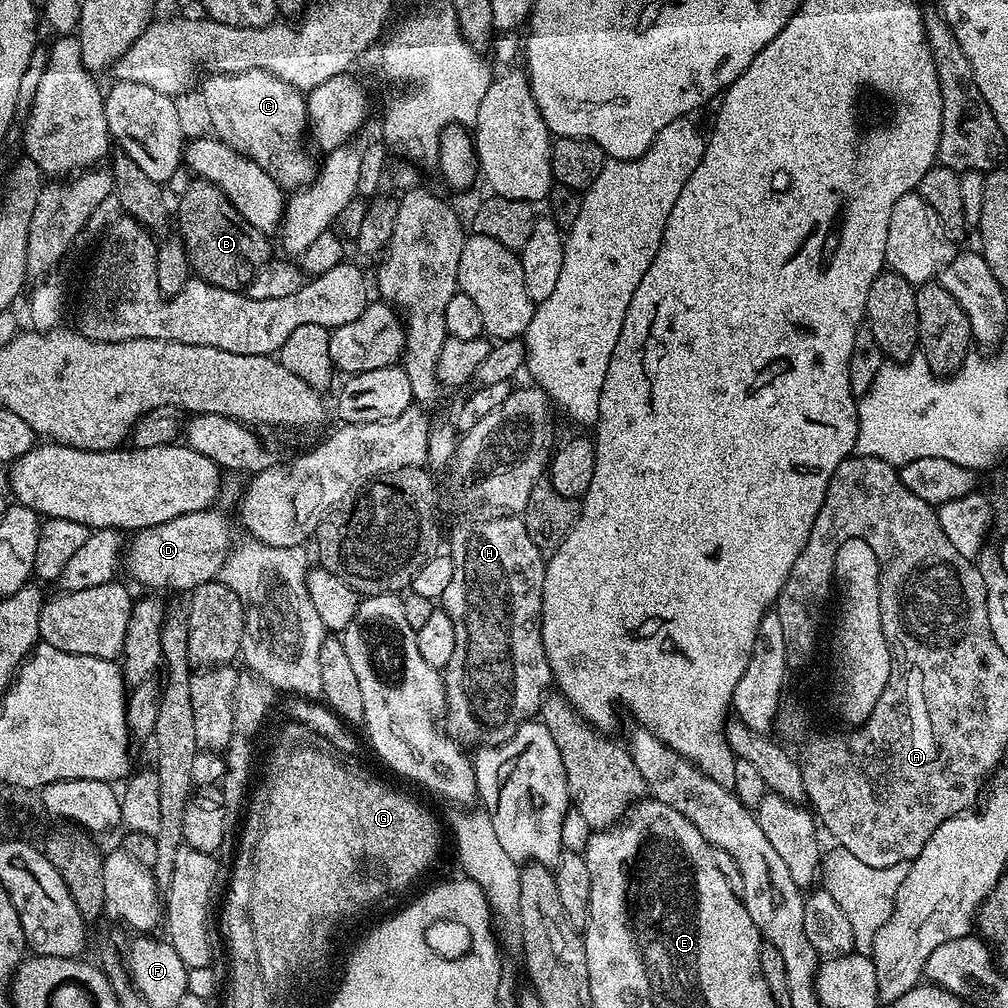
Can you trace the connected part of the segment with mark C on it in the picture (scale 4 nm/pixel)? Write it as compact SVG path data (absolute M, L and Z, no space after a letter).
M248 70L238 74L212 74L204 84L204 112L216 139L249 156L285 190L295 190L307 181L308 156L300 149L300 135L308 127L308 101L300 89L266 74Z

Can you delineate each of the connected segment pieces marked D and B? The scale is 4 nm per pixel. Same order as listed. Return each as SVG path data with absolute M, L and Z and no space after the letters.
M216 511L182 514L153 528L139 529L126 548L126 572L128 568L138 583L148 587L145 589L177 588L184 593L217 579L223 573L230 543L228 524L223 514Z
M199 178L180 196L180 205L174 208L174 220L180 223L180 236L191 271L206 283L220 287L224 292L244 290L259 271L273 259L269 237L254 230L238 210L208 180Z

